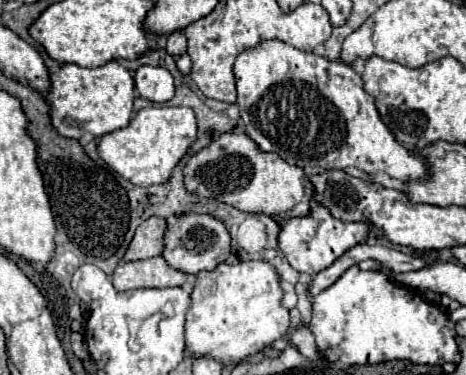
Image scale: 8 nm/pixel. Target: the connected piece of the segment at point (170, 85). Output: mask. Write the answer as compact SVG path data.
M138 67L134 73L134 85L138 95L152 103L166 103L174 97L174 79L164 67Z

